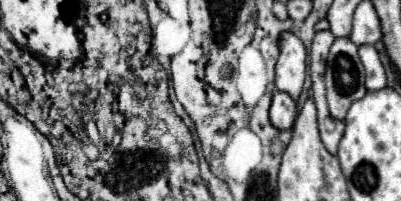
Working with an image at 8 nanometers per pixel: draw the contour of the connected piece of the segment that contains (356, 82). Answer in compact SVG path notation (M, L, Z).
M335 38L325 72L327 102L333 118L343 120L351 102L367 94L365 70L357 54L357 46L349 38Z

